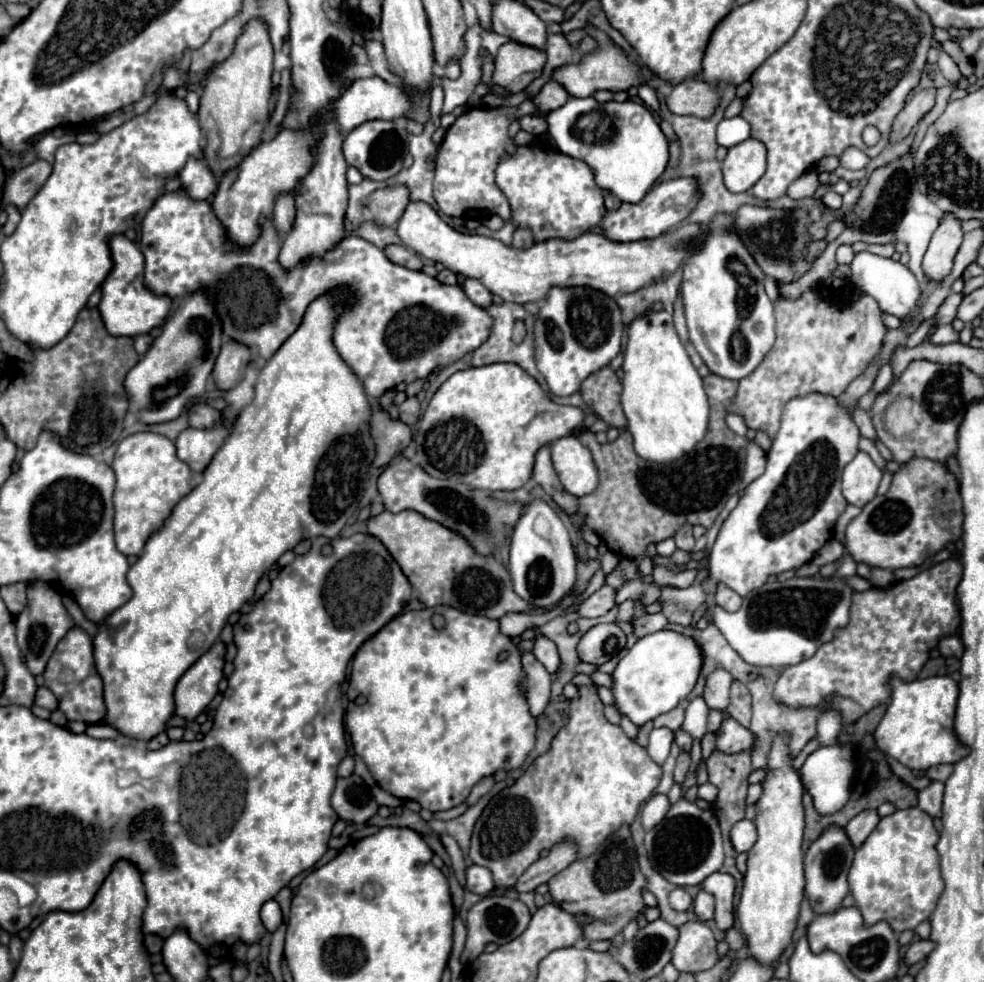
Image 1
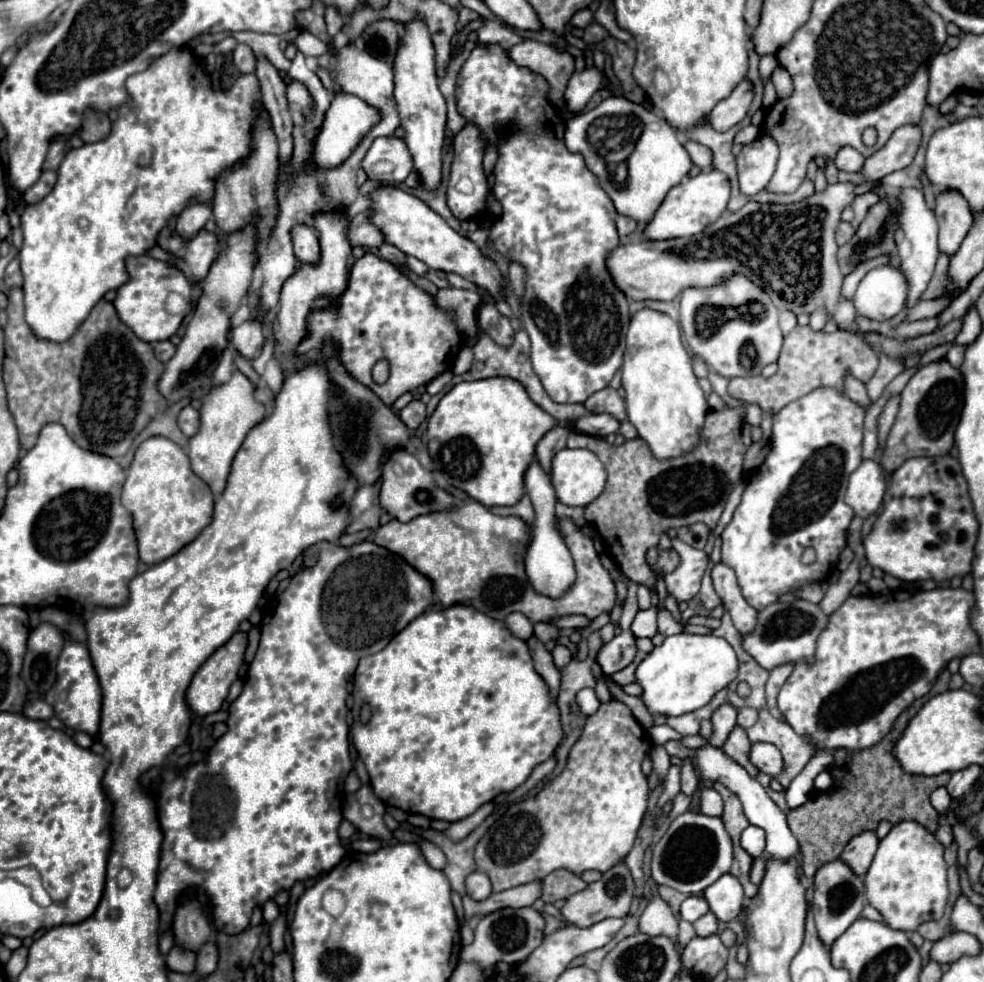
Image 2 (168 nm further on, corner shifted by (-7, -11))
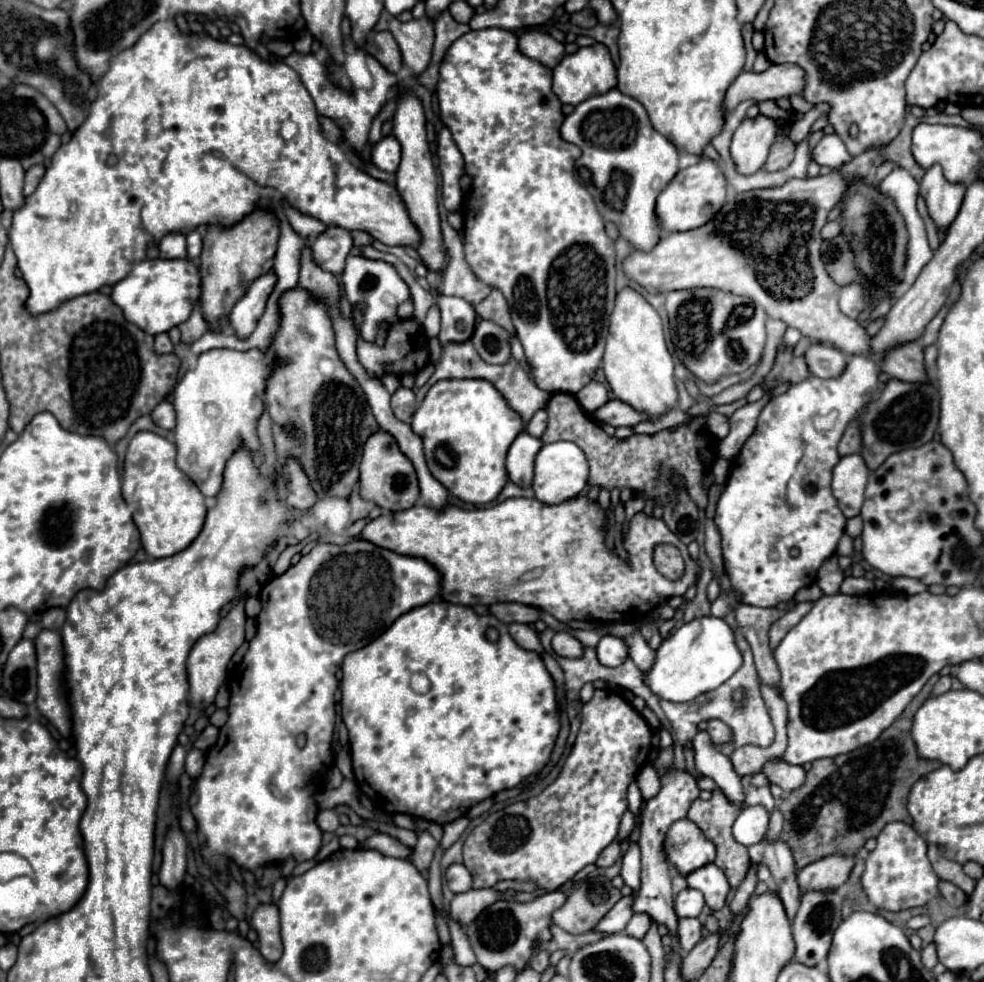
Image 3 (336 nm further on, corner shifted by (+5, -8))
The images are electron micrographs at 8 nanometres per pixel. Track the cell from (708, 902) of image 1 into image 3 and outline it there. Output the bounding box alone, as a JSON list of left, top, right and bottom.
[679,919,701,951]

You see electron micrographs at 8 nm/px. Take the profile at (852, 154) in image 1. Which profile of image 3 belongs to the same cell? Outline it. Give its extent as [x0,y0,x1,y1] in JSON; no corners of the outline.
[811,133,851,169]

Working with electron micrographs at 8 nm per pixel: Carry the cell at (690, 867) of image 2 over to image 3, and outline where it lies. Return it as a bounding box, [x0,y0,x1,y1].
[665,819,715,877]

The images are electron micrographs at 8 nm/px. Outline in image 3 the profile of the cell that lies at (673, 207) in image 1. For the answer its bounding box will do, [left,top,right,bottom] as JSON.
[657,157,727,231]

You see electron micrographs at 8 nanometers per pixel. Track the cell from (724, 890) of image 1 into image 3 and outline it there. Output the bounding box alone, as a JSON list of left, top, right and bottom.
[685,863,731,911]

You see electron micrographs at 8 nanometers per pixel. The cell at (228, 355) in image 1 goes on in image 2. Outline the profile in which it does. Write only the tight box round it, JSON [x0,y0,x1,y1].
[233,322,263,358]

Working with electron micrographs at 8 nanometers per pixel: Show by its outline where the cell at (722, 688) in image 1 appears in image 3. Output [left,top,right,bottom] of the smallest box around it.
[707,719,733,745]

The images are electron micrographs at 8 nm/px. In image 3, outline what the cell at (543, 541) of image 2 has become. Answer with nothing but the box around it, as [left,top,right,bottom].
[507,431,543,487]

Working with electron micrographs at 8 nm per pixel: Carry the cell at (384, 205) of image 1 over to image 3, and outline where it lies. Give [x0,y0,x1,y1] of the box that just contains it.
[311,227,353,275]

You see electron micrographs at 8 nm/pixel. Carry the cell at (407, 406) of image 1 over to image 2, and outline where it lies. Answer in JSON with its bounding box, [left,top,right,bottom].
[399,400,425,430]

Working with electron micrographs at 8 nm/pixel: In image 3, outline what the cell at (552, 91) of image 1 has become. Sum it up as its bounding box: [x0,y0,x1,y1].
[553,43,617,105]

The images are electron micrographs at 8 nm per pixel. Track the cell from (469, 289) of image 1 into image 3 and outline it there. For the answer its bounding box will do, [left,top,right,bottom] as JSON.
[471,321,511,365]

